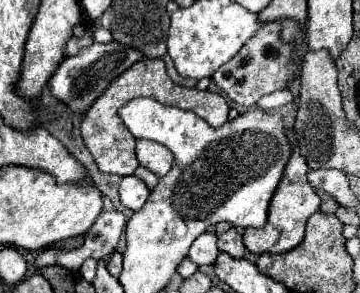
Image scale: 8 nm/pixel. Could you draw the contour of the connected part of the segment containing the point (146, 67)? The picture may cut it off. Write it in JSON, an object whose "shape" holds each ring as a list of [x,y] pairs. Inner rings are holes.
{"shape":[[[142,59],[142,61],[134,63],[130,67],[130,71],[124,71],[114,83],[110,83],[110,87],[96,99],[94,107],[90,107],[90,111],[86,111],[86,115],[82,115],[84,143],[90,149],[100,171],[104,171],[104,173],[116,173],[116,175],[124,177],[124,175],[132,175],[134,169],[138,167],[138,159],[136,159],[136,155],[132,155],[132,133],[128,131],[128,127],[124,125],[124,121],[118,115],[120,107],[124,107],[128,101],[138,99],[138,97],[152,97],[164,105],[194,111],[206,123],[210,123],[214,127],[228,121],[228,103],[222,95],[176,85],[168,77],[166,63],[162,59]]]}

